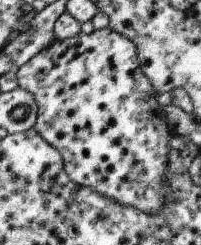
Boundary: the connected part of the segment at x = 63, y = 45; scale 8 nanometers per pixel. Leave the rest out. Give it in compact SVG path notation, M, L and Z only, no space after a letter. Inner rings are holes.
M108 26L102 29L95 29L90 34L81 32L72 39L55 39L17 70L17 80L20 88L29 90L36 98L40 115L37 117L37 123L34 129L36 129L50 145L53 145L61 152L65 160L65 169L78 185L90 186L98 193L108 197L114 197L117 202L122 201L122 205L136 207L136 209L142 210L144 213L155 214L164 209L165 201L169 200L169 186L165 181L165 177L169 175L168 161L170 153L172 153L172 148L168 146L168 142L172 139L173 134L170 134L169 131L174 131L174 129L166 123L162 106L158 105L158 101L156 100L158 93L153 88L149 78L146 77L137 54L137 46L133 41L130 41L130 38L124 37L121 33L110 29L110 26Z

